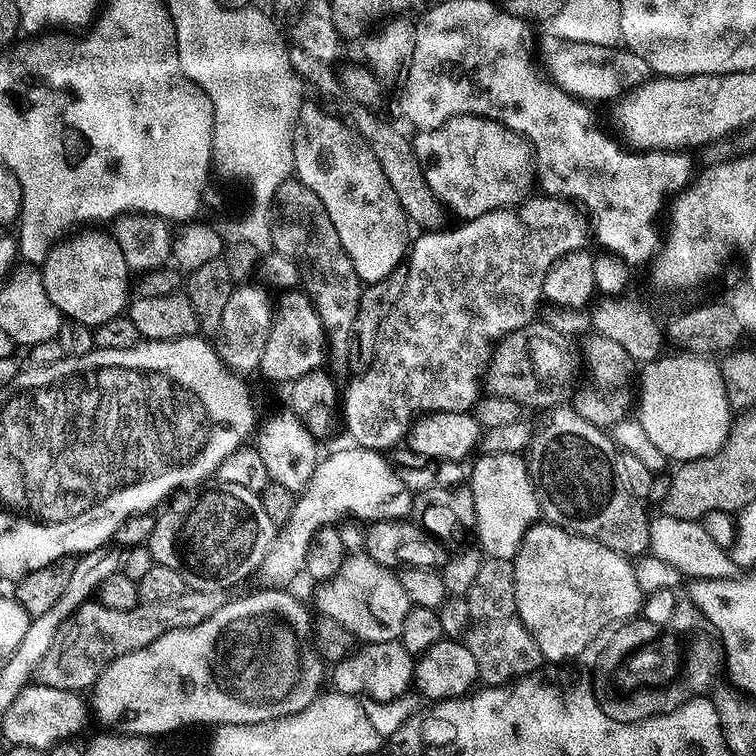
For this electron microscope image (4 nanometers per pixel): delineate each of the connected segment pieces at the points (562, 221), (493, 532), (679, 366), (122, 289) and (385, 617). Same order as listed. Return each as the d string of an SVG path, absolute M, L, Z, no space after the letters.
M543 194L537 195L537 197L537 200L528 198L511 208L499 208L490 214L482 214L474 222L476 240L413 239L411 241L410 251L406 256L405 288L402 290L401 297L398 298L393 309L390 310L389 316L383 321L380 336L377 338L377 348L373 360L369 362L367 369L351 377L353 380L349 382L348 389L345 392L343 389L342 392L342 424L343 427L344 424L348 427L348 432L352 435L351 443L355 447L369 448L384 454L397 446L403 445L409 435L410 425L425 414L472 412L475 409L476 402L482 395L482 381L485 379L488 370L488 361L491 360L496 345L514 330L525 328L527 324L533 323L537 319L536 307L542 304L546 270L550 270L550 266L554 266L554 262L558 262L558 258L562 258L567 252L577 251L583 245L580 243L583 242L584 235L587 232L589 235L590 232L585 217L569 201Z
M484 452L477 455L471 464L470 487L476 515L475 543L489 560L513 561L526 530L530 530L530 526L541 519L536 488L528 473L528 461L520 454Z
M702 354L668 355L661 355L655 361L647 361L641 367L638 376L640 394L636 419L642 424L654 446L658 447L669 461L684 463L688 460L700 460L702 457L712 456L725 444L734 419L729 399L726 398L726 386L720 367L713 359Z
M88 231L92 232L86 233L85 236L70 237L69 235L53 244L39 271L41 280L45 284L46 295L57 307L61 317L67 318L73 324L84 324L85 327L93 329L102 326L102 322L110 322L110 318L125 315L130 303L130 295L128 296L130 269L126 260L122 258L122 250L116 239L112 237L111 231Z
M367 554L345 555L340 569L331 580L323 581L316 592L316 604L329 620L338 622L350 634L364 644L381 644L399 640L406 614L414 607L402 590L399 575L393 569L384 568Z

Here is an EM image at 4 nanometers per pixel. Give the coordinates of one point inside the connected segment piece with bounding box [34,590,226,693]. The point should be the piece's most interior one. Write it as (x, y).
(90, 638)

